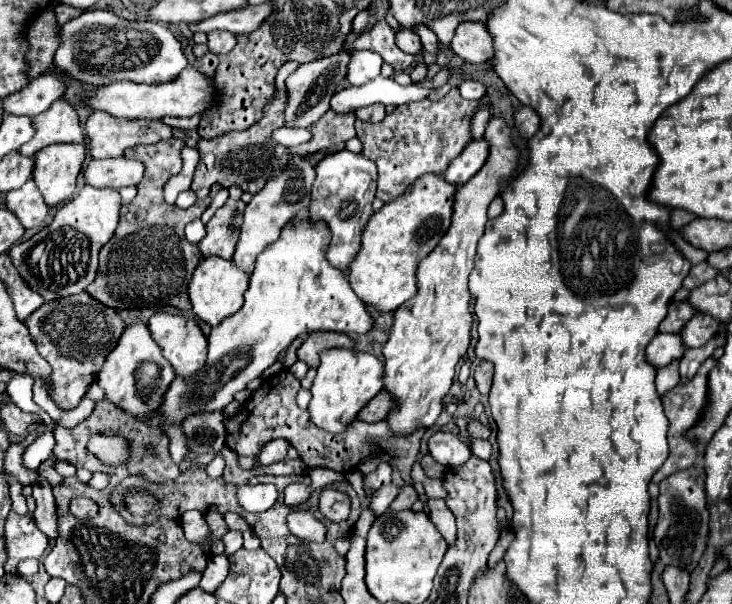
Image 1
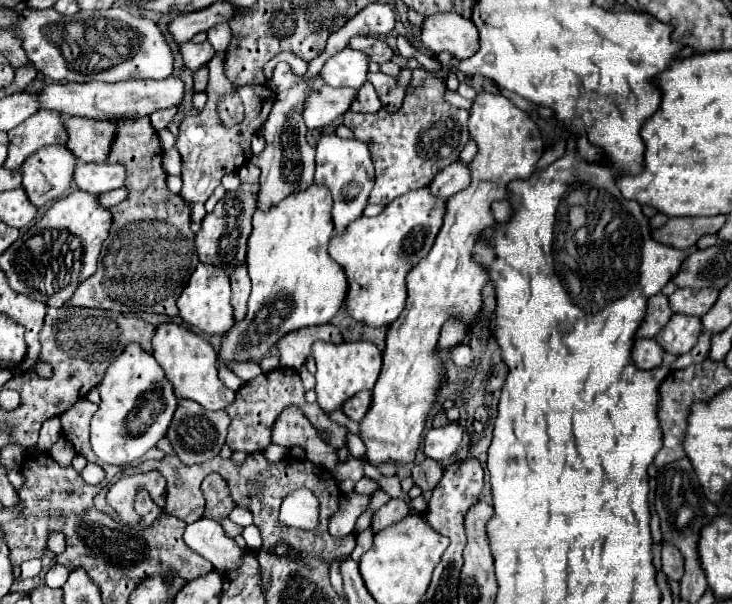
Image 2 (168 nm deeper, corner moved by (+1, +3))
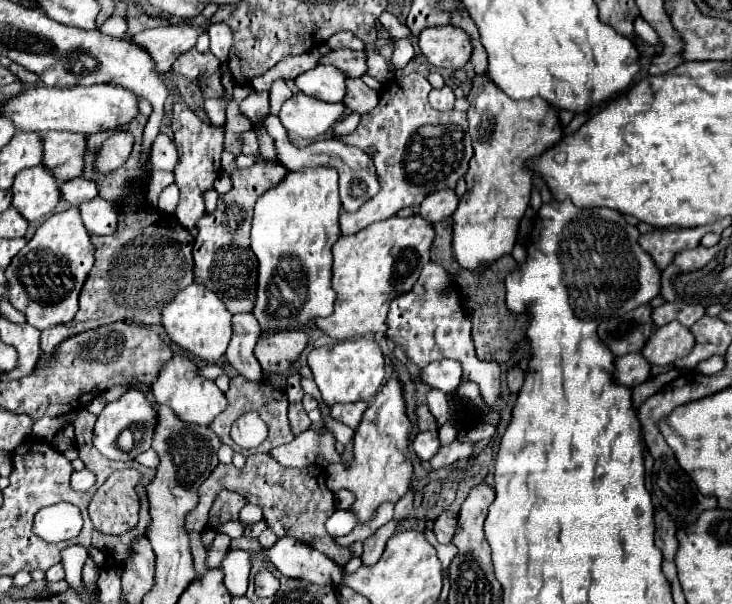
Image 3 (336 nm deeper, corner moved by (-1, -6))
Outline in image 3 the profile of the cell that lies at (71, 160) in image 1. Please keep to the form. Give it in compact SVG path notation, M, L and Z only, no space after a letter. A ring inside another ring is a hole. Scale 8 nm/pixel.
M35 165L19 171L11 191L13 207L17 207L27 221L45 217L57 207L61 199L57 177L45 165Z

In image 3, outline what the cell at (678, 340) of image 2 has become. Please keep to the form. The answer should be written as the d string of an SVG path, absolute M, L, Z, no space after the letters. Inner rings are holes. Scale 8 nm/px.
M667 323L657 327L651 333L647 347L643 347L643 355L651 365L657 367L671 367L675 359L685 357L695 347L695 335L689 327L679 323Z

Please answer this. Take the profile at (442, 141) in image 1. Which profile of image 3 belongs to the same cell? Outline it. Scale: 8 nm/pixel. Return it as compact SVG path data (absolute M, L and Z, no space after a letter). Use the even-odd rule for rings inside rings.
M421 73L395 77L385 89L379 89L379 105L361 117L359 127L351 135L341 137L341 141L373 157L381 183L381 191L367 205L355 213L341 213L339 223L343 235L353 235L375 221L389 219L403 207L417 209L427 195L439 189L453 189L457 179L467 173L473 157L467 115L459 111L435 111L427 99L431 89L431 83Z

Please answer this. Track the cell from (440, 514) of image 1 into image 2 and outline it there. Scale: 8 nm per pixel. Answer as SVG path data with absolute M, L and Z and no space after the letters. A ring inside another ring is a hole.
M429 458L425 462L413 466L413 470L411 470L411 478L413 478L415 486L419 486L423 492L433 490L439 484L441 476L443 476L441 466L435 460L429 460Z

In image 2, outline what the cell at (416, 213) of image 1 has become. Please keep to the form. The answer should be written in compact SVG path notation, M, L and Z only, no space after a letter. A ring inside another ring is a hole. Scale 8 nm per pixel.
M421 188L399 196L375 218L357 218L341 236L331 238L329 254L347 276L349 288L343 310L351 318L373 328L391 326L399 318L407 300L405 278L429 254L441 230L443 212L445 202L431 196L427 188Z

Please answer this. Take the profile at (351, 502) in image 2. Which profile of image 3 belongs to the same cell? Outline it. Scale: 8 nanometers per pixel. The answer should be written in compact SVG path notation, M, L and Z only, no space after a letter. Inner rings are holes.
M337 509L327 521L327 531L331 537L343 537L349 535L357 523L357 515L351 509Z

